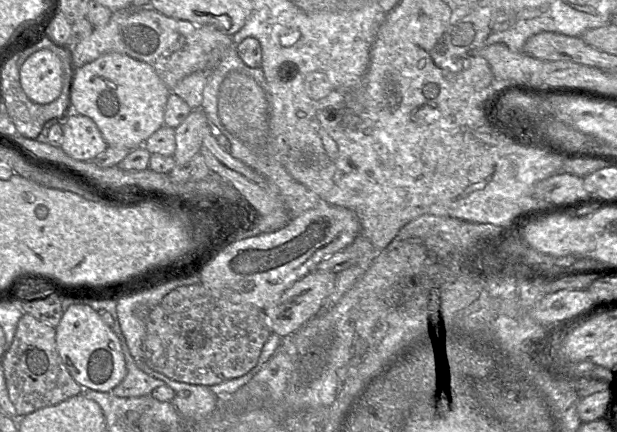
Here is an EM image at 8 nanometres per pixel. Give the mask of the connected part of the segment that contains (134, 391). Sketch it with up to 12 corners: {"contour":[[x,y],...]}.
{"contour":[[118,320],[112,331],[120,341],[127,373],[110,391],[122,398],[150,395],[166,386],[136,366]]}

